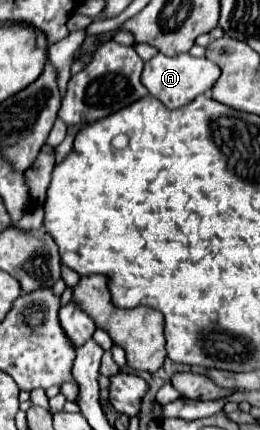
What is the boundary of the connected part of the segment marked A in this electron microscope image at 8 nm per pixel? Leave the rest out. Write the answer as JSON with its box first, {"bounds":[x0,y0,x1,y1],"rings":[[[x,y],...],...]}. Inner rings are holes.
{"bounds":[141,53,221,109],"rings":[[[157,53],[151,61],[145,63],[141,79],[143,79],[145,87],[149,89],[149,93],[153,97],[157,97],[167,109],[179,109],[179,107],[191,103],[197,95],[209,93],[211,87],[215,85],[215,81],[219,79],[219,75],[221,75],[219,67],[205,57],[197,59],[189,53],[179,53],[179,55],[167,57],[167,55]]]}

